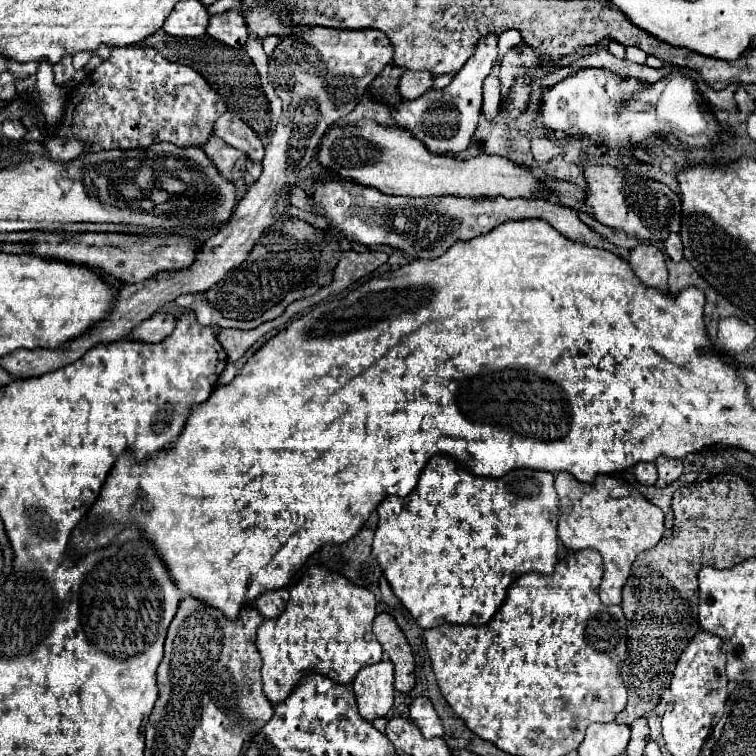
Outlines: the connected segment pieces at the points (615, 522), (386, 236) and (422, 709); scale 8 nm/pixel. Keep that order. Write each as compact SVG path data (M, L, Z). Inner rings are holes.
M560 471L556 475L558 493L558 537L572 549L596 549L604 559L604 577L599 588L600 601L604 605L620 605L622 587L630 575L630 567L638 553L652 549L664 533L664 513L648 503L638 489L630 489L628 497L612 499L610 491L618 487L620 481L612 475L596 477L596 483L580 483L570 473Z
M326 177L316 185L314 191L314 213L330 219L334 227L338 227L348 241L356 241L362 245L388 245L416 259L436 259L444 255L456 241L468 241L478 235L486 235L498 225L506 221L524 221L524 219L544 219L558 233L570 237L572 241L580 241L592 247L610 249L620 253L618 247L604 241L598 233L586 227L576 211L554 205L546 199L508 199L508 197L478 197L478 199L462 199L462 197L438 197L438 203L430 203L420 209L418 197L388 197L384 193L374 191L372 187L362 187L352 181L340 181L334 177Z
M428 697L414 699L414 703L410 705L410 717L420 727L422 735L426 739L434 739L434 737L444 735L444 727L442 727L442 723L440 723L440 719L438 719Z

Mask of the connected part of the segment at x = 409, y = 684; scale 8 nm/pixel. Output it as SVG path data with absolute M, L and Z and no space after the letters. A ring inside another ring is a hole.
M390 613L376 615L376 619L374 619L374 635L376 635L382 649L390 655L390 659L394 663L394 677L396 677L394 687L400 693L408 693L416 683L416 677L414 677L416 663L414 663L412 649L410 649L410 645L406 641L402 629L398 627L396 619Z

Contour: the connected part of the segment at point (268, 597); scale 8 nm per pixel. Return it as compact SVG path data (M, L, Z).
M286 589L266 591L258 599L254 599L254 605L262 613L264 619L274 619L276 615L280 615L280 611L286 607L286 603L288 603L288 591Z

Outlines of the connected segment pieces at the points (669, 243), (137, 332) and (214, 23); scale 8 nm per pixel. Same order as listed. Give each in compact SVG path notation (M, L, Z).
M670 233L666 237L664 245L666 245L666 253L668 253L668 257L672 261L680 261L682 259L682 241L680 241L680 237L676 233Z
M156 313L150 319L136 325L132 329L132 333L128 335L128 339L138 341L138 343L160 343L160 339L164 339L172 333L172 327L174 327L174 317L172 315Z
M224 11L210 17L206 33L234 49L244 49L248 41L248 27L244 27L244 17L238 11Z

